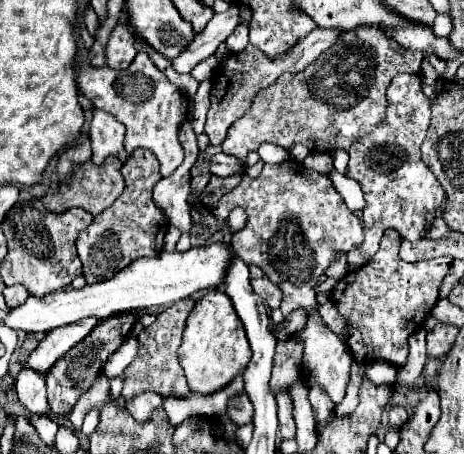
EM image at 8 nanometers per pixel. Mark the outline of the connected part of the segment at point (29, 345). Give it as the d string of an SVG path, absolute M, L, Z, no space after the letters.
M31 333L31 335L25 337L25 341L23 341L21 347L19 347L19 363L21 363L21 367L27 367L27 357L29 357L29 353L37 349L37 343L41 343L41 339L43 339L45 335L47 335L47 333Z

